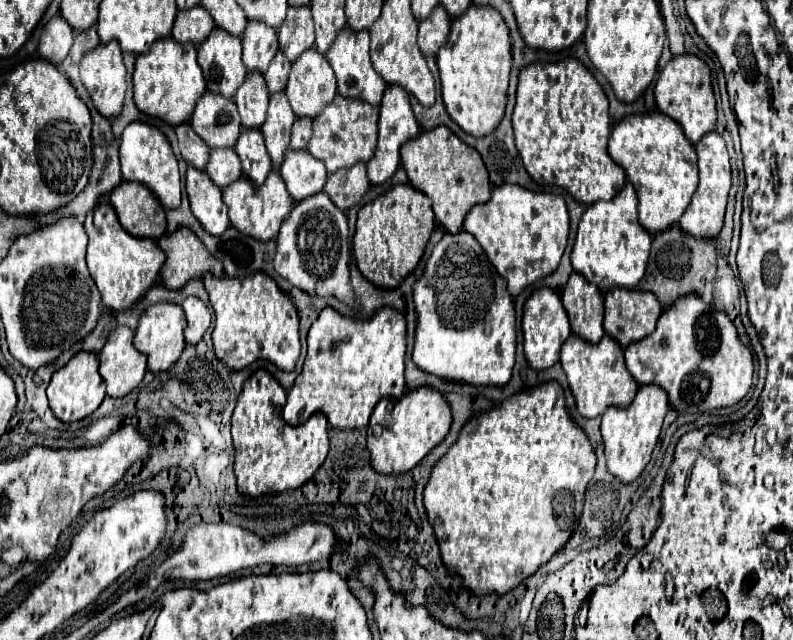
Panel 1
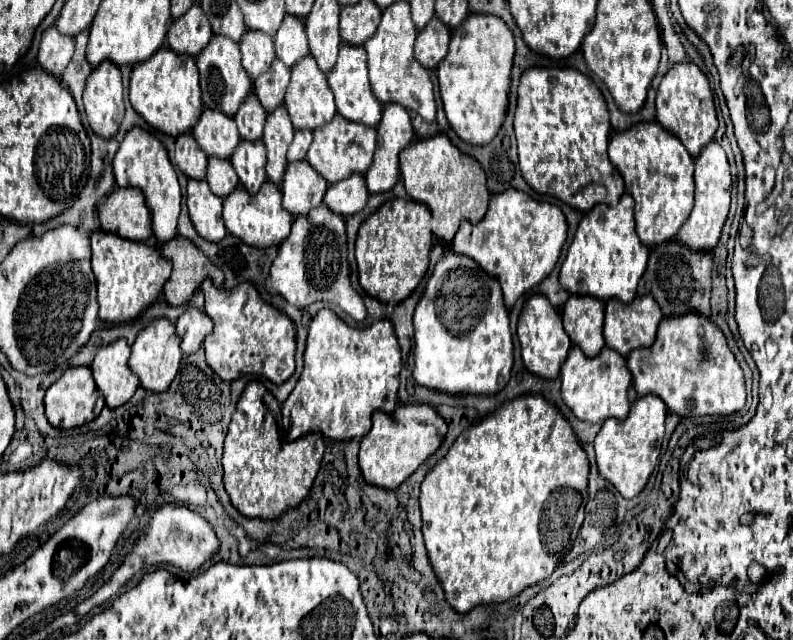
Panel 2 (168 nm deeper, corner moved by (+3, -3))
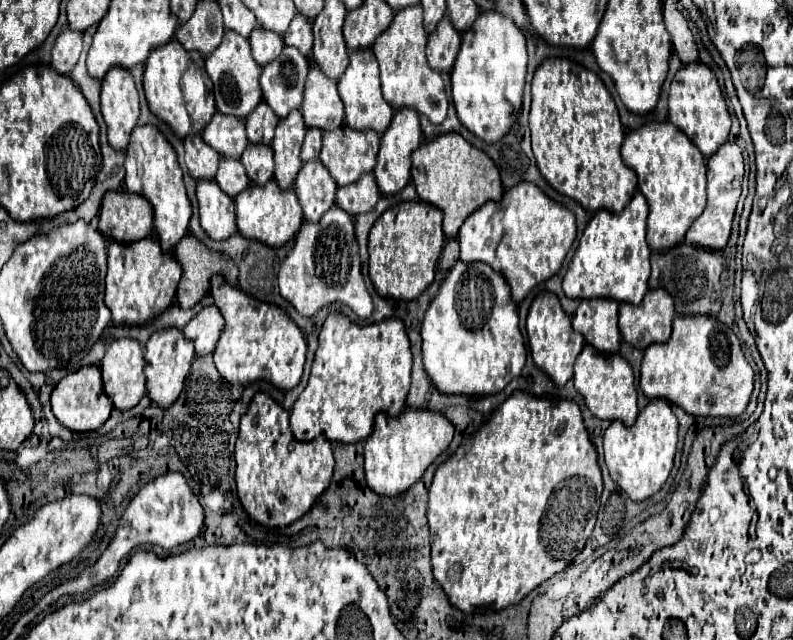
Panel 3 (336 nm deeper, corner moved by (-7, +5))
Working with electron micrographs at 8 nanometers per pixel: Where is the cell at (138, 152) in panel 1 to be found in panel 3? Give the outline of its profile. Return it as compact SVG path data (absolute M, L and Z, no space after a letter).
M142 125L132 131L130 143L126 147L126 189L144 195L154 207L154 227L162 249L172 251L172 247L188 233L188 221L192 217L192 207L186 195L182 169L178 165L176 151L166 141L166 137L154 125Z

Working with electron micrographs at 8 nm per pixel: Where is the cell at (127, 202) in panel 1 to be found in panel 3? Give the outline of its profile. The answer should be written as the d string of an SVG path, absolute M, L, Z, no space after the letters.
M130 191L106 193L98 229L114 241L132 243L154 233L154 213L146 197Z

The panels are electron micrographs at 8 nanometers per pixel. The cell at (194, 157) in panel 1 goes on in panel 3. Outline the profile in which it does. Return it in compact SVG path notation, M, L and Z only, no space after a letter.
M190 135L184 139L186 167L194 179L214 179L218 171L220 155L202 141L202 135Z

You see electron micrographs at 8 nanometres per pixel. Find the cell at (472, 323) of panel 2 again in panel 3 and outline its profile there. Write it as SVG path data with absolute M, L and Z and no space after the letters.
M456 261L444 277L438 295L426 309L422 321L422 355L428 377L442 393L490 395L502 391L512 379L516 379L526 363L526 347L518 325L518 307L510 297L506 279L496 275L486 263Z

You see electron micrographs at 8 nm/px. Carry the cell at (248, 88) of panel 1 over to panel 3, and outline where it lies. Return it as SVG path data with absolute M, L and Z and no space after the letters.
M262 101L248 117L246 117L246 133L250 143L270 145L274 137L274 129L278 123L278 115L270 109L266 101Z

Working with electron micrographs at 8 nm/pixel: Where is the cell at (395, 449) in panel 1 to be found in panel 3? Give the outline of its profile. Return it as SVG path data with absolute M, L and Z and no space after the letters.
M406 407L398 417L378 413L374 429L364 445L364 471L372 491L380 495L396 495L412 487L426 467L450 445L454 437L454 425L438 411Z

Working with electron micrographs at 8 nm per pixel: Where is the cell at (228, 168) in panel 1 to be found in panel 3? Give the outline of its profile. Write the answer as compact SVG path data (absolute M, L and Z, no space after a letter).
M222 157L220 169L216 173L216 183L222 187L222 191L230 197L236 197L242 189L248 187L248 175L240 159L234 157Z

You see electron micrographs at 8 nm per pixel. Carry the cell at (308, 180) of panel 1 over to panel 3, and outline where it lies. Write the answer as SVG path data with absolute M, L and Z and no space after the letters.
M308 161L298 171L292 189L300 201L304 219L318 221L334 205L338 185L320 161Z

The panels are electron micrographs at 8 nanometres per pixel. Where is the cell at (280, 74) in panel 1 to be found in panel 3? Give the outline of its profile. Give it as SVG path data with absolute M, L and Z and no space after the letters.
M284 47L278 59L262 67L260 85L264 101L278 117L286 117L290 111L300 109L306 73L308 59L294 47Z

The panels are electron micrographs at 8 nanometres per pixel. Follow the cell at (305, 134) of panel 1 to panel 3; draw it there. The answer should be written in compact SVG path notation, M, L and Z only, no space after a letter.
M312 127L312 129L306 131L306 137L304 137L304 143L302 143L302 153L300 153L302 161L318 159L320 149L322 149L322 131Z

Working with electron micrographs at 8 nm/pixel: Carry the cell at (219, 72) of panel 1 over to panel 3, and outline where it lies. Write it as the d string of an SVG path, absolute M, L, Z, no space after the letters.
M226 31L222 45L218 45L218 49L214 49L214 53L210 53L206 57L206 73L210 75L210 79L214 83L216 109L220 113L244 119L262 101L262 91L260 91L260 83L258 83L260 71L262 71L262 67L252 59L248 39L234 31Z

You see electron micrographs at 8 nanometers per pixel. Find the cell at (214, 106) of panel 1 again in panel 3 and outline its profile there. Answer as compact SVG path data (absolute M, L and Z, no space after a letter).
M218 111L214 113L212 121L204 127L202 139L220 155L234 157L234 159L238 159L248 145L244 121Z

